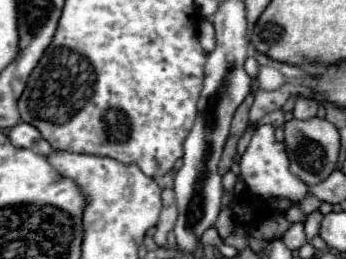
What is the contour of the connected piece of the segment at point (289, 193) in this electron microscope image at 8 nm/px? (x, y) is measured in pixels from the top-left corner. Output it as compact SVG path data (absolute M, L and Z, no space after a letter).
M261 124L255 128L255 134L249 142L247 152L241 156L241 176L247 184L247 192L255 198L255 202L265 202L277 196L283 196L291 202L299 202L307 194L307 186L289 172L289 160L285 154L285 146L275 142L273 124Z

